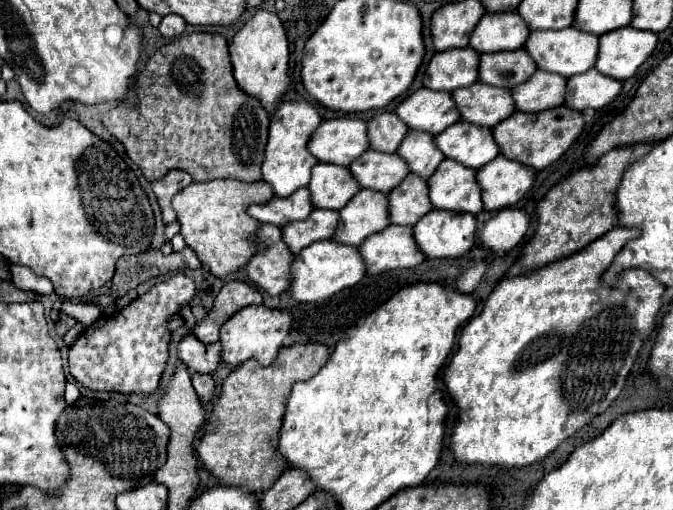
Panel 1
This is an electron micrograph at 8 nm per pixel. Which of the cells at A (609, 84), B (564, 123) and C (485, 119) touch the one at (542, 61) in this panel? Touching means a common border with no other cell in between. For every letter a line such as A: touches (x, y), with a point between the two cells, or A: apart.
A: touches (580, 73)
B: apart
C: apart

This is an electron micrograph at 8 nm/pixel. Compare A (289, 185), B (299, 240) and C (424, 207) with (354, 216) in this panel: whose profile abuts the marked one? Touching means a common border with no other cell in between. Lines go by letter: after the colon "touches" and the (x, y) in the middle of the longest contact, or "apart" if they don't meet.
A: apart
B: touches (336, 225)
C: touches (388, 209)

